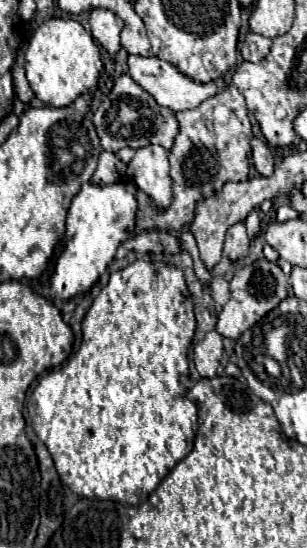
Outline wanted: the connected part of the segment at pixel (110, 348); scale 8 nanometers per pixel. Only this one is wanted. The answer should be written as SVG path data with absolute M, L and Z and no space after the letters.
M138 259L138 261L130 263L128 267L110 275L108 285L94 299L92 307L88 309L86 317L82 321L80 349L58 371L50 371L44 377L40 377L36 389L32 391L32 395L26 401L26 409L30 413L36 435L48 447L60 479L74 493L78 493L82 497L92 497L92 499L114 499L114 501L122 501L128 505L140 505L158 487L158 483L166 477L166 473L192 451L194 435L198 429L198 413L196 413L196 405L186 397L188 389L185 384L194 384L189 377L188 361L188 349L192 343L192 337L194 337L194 329L196 329L196 319L194 319L192 297L190 297L190 291L186 287L184 273L180 267L170 265L170 263L154 267L150 261Z

